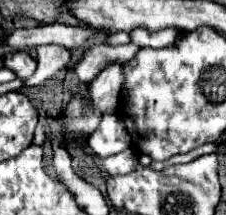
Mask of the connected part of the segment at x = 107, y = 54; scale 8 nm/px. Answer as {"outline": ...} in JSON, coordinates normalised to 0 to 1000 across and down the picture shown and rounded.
{"outline":[[[412,209],[332,302],[332,340],[367,386],[403,386],[473,302],[562,293],[615,237],[606,209]]]}

